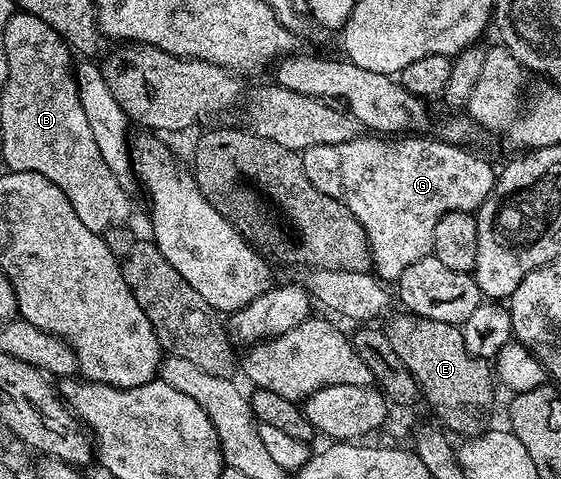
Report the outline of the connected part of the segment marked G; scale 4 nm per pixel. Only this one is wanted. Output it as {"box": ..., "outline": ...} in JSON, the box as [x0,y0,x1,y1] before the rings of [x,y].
{"box":[300,134,496,282],"outline":[[[359,134],[355,140],[348,142],[338,142],[336,146],[312,146],[308,150],[304,150],[300,155],[302,157],[302,169],[308,178],[308,182],[312,182],[312,186],[316,186],[316,190],[320,190],[324,194],[328,194],[332,198],[341,200],[348,206],[348,210],[352,210],[352,214],[360,222],[360,226],[364,228],[364,234],[368,238],[368,246],[370,247],[370,263],[372,272],[378,280],[382,282],[396,282],[400,278],[400,274],[404,274],[404,270],[408,270],[408,266],[412,266],[412,262],[420,262],[420,258],[431,255],[434,251],[434,231],[436,230],[436,222],[440,222],[440,218],[449,212],[468,212],[473,213],[481,208],[490,193],[494,191],[494,182],[496,179],[496,168],[493,168],[486,160],[481,160],[478,156],[473,156],[469,152],[469,147],[449,144],[444,139],[435,138],[435,140],[406,140],[410,138],[398,138],[393,144],[393,139],[379,138],[374,134]]]}

